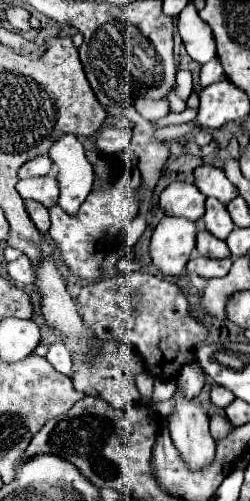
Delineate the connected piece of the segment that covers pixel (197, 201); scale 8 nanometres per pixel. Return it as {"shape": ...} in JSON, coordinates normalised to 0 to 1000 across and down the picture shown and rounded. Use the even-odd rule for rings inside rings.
{"shape":[[[688,363],[640,387],[640,415],[672,431],[728,431],[768,443],[816,431],[816,403],[824,391],[776,367],[744,363]]]}

